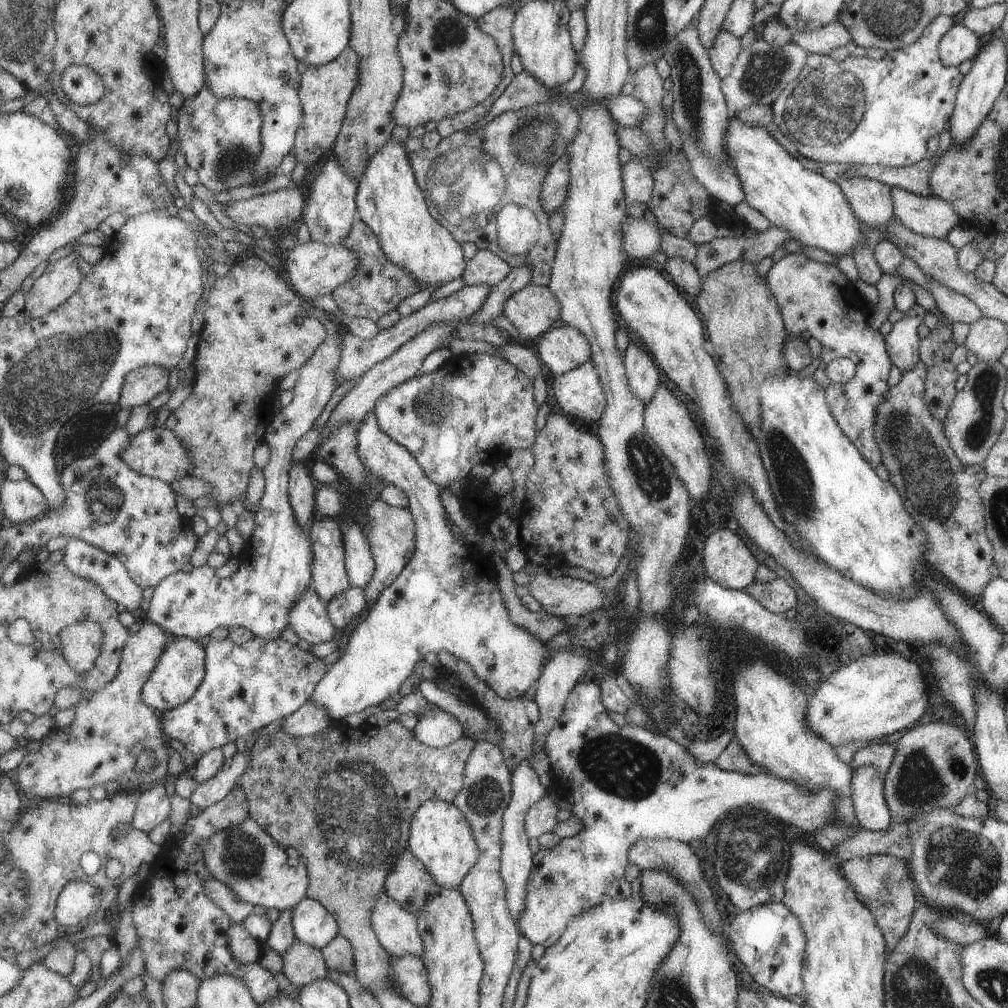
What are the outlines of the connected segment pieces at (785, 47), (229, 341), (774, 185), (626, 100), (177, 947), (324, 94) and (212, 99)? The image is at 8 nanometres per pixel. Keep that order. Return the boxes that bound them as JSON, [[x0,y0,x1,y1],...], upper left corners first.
[[721,38,808,114],[165,257,327,506],[722,115,867,258],[598,95,645,127],[133,785,281,1005],[294,47,359,165],[179,85,264,194]]

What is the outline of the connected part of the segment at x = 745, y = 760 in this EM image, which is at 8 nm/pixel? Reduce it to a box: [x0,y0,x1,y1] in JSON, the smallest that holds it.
[713,737,767,775]

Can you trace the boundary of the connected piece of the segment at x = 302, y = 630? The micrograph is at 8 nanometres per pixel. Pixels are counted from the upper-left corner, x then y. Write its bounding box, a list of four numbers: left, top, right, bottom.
[289,585,337,646]

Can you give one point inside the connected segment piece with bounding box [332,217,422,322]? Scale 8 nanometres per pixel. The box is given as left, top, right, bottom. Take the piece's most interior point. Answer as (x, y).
(377, 286)

